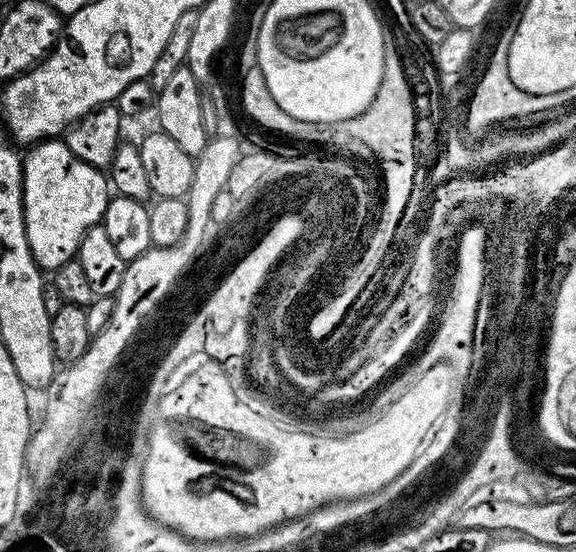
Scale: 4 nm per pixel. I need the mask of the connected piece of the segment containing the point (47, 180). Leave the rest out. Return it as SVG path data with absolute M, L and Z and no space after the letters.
M60 138L44 140L30 146L28 151L23 159L27 241L38 267L52 273L76 256L86 233L104 220L111 198L111 183L104 170L75 157Z

